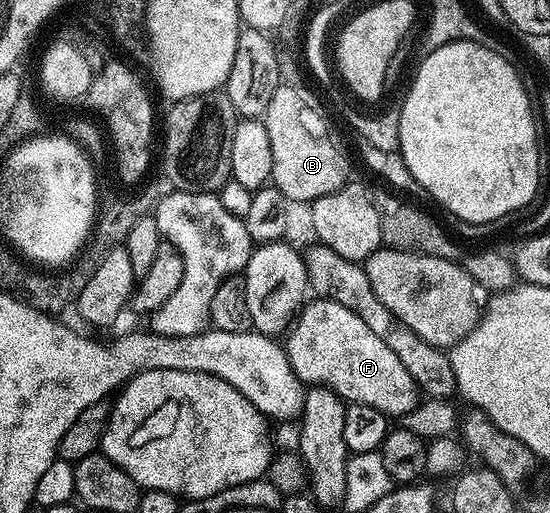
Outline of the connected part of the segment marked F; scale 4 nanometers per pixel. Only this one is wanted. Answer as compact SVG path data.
M310 300L297 314L283 344L295 375L306 386L335 391L346 403L367 403L391 419L401 418L419 404L419 386L399 363L399 355L378 339L355 311L347 311L339 303Z

